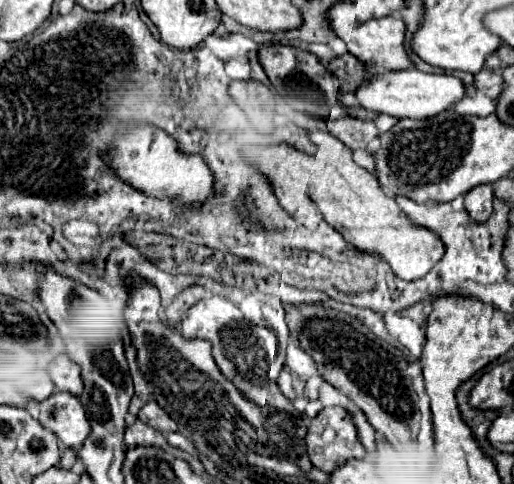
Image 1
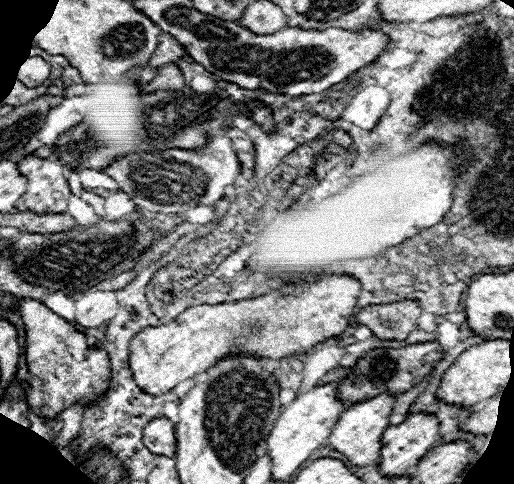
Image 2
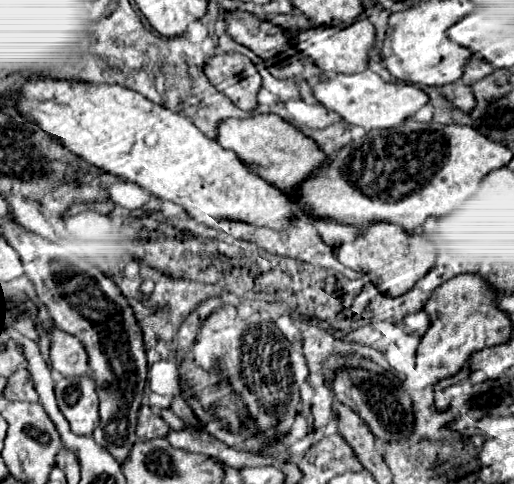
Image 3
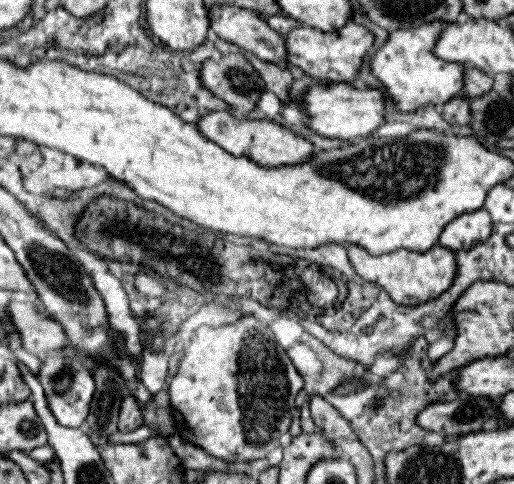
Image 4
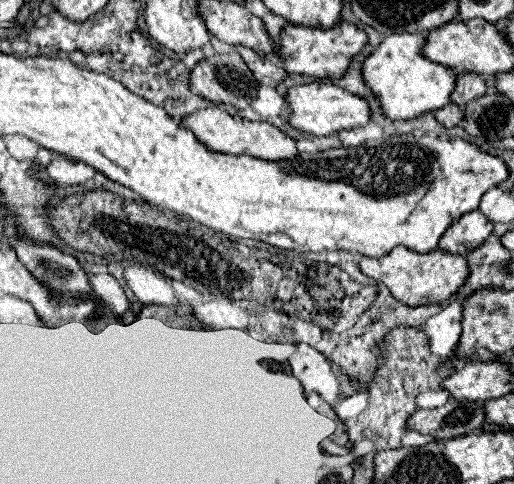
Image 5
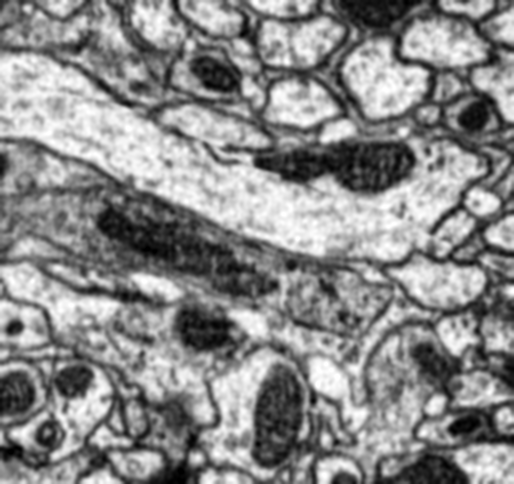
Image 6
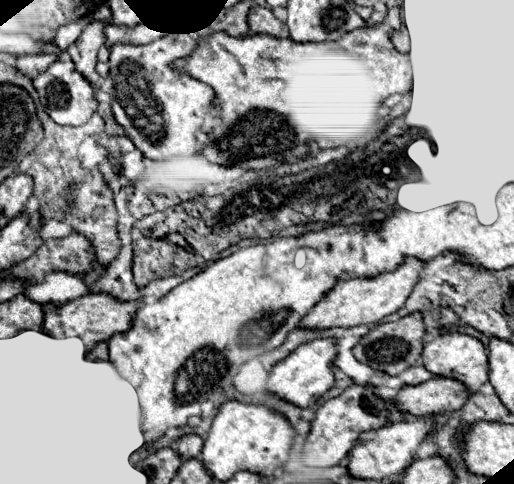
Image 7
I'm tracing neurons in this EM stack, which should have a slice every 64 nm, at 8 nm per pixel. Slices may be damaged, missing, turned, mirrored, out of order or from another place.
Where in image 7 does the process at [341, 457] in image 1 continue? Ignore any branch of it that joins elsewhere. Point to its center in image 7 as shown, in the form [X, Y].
[83, 52]

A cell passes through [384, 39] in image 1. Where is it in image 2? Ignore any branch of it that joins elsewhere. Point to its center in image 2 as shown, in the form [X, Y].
[356, 436]

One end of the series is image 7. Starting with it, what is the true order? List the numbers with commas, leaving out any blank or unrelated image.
7, 6, 5, 4, 3, 2, 1

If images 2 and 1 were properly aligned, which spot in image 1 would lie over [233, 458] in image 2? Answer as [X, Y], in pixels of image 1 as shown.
[458, 136]

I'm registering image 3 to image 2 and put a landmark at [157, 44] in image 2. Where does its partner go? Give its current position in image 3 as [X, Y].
[151, 438]

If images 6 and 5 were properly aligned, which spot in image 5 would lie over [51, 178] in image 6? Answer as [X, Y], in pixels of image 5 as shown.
[38, 173]

